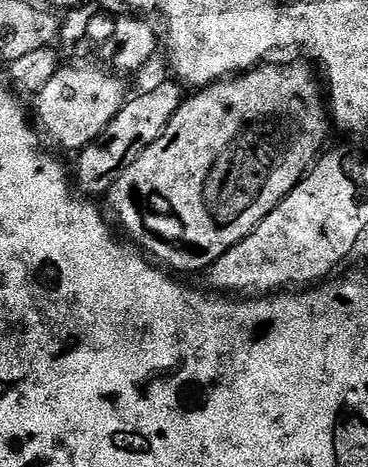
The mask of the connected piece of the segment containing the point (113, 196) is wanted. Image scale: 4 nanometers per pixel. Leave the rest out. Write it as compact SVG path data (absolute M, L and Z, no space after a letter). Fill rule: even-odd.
M268 61L263 65L257 65L250 71L237 73L227 79L220 80L219 83L212 84L210 87L189 94L181 103L178 113L174 113L174 117L170 117L170 125L166 125L166 129L158 137L158 141L151 143L120 174L118 181L114 181L114 185L108 190L106 202L112 206L117 221L124 226L125 232L123 231L123 234L133 244L139 245L149 256L155 257L165 268L171 269L173 272L200 270L203 272L212 263L218 261L232 246L238 245L300 184L301 179L308 174L308 168L320 158L325 150L326 144L324 142L328 139L328 123L330 127L330 103L326 98L326 91L321 80L319 78L316 78L317 80L308 79L309 64L307 62L304 62L305 64L272 62Z

